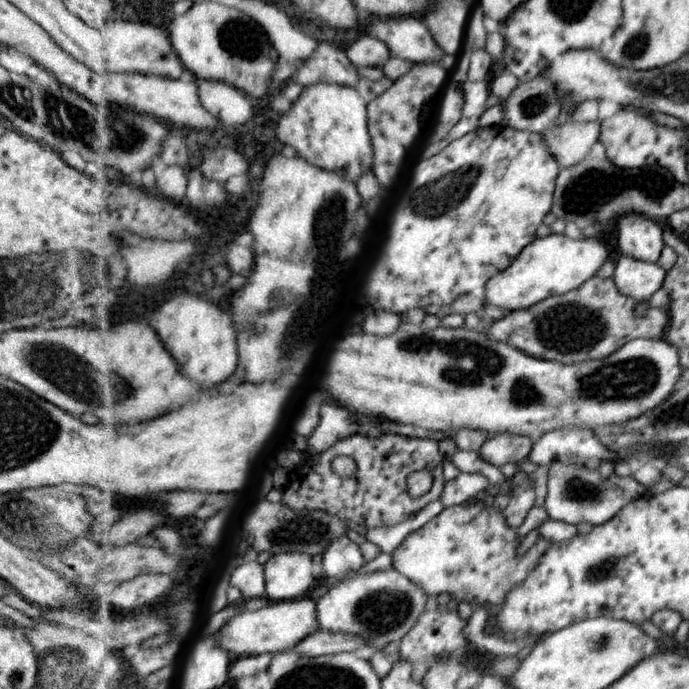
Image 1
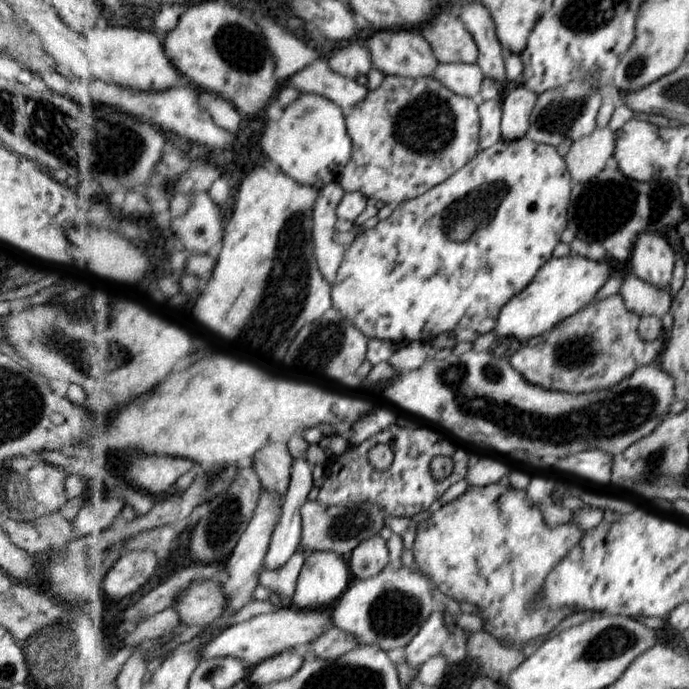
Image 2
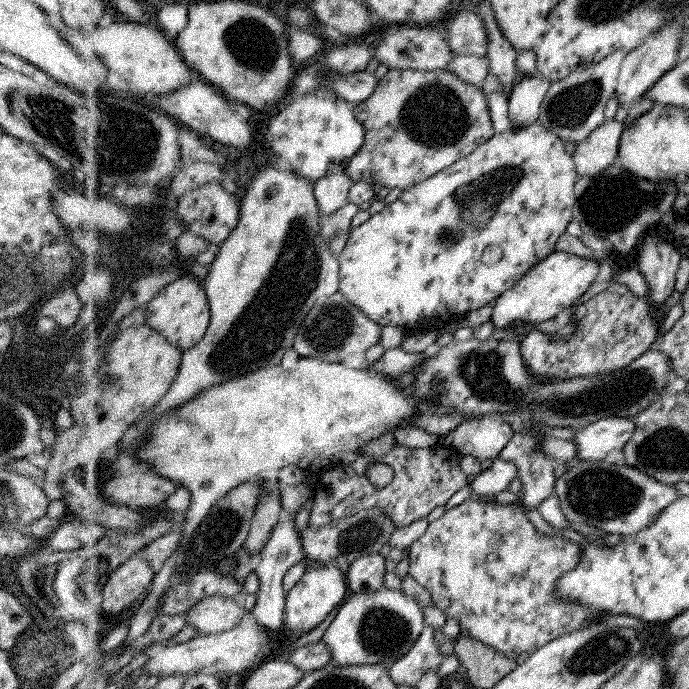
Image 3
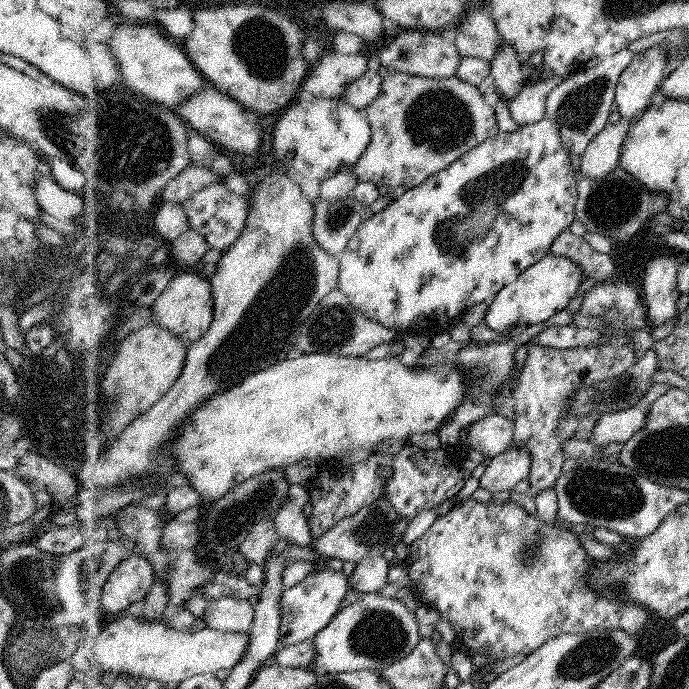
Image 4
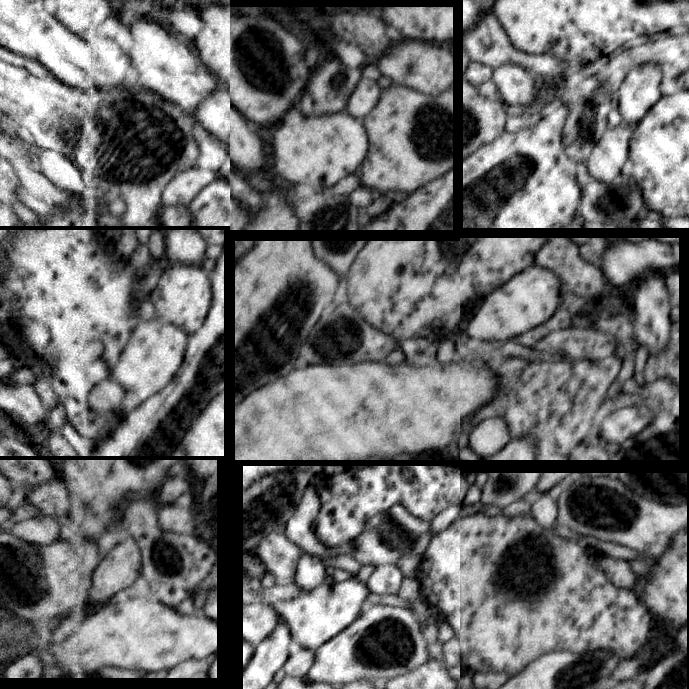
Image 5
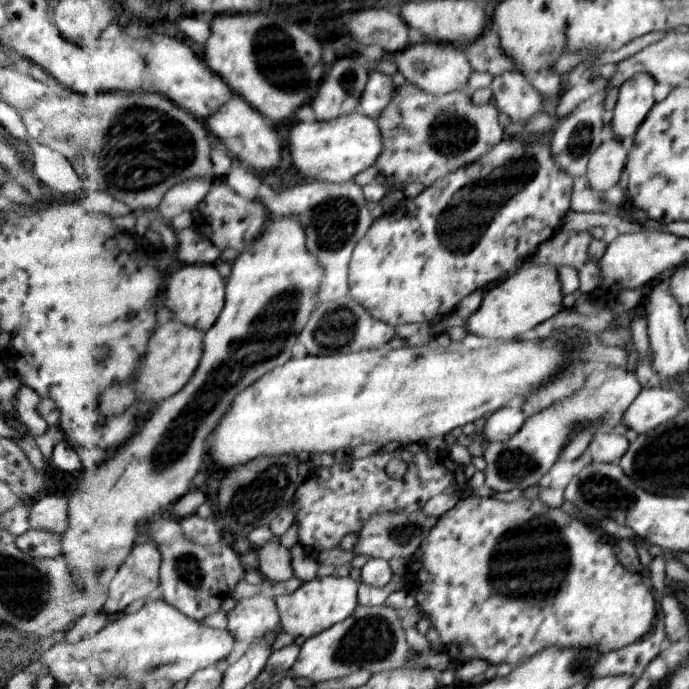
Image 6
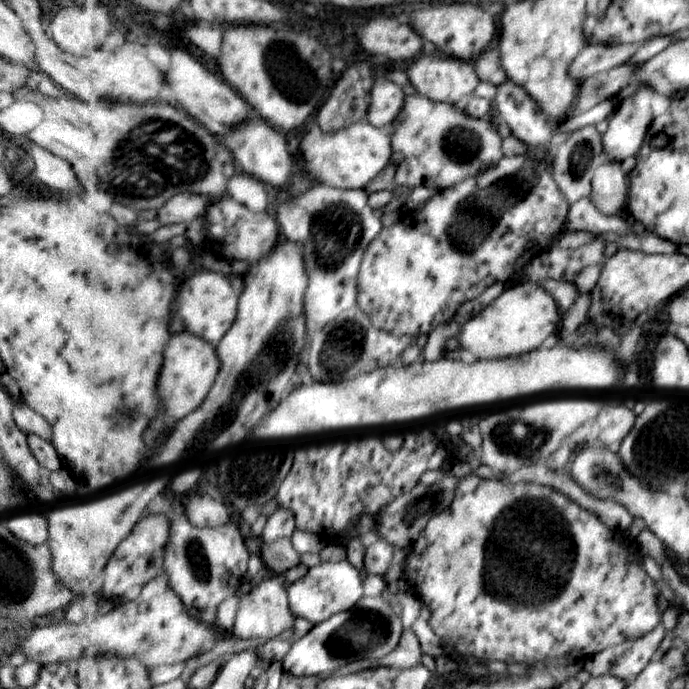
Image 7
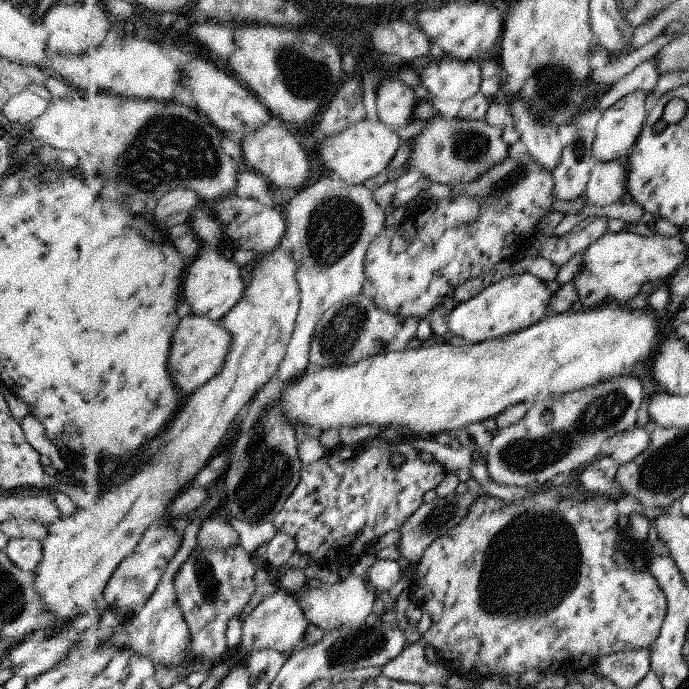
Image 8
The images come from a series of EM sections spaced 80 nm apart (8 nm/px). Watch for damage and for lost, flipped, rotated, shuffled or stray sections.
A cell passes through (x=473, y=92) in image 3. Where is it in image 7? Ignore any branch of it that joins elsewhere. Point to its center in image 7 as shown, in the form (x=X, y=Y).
(x=438, y=145)

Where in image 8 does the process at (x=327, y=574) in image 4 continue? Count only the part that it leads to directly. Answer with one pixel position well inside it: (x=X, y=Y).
(x=333, y=606)

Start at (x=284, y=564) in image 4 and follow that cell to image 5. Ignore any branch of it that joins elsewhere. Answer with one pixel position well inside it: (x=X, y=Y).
(x=271, y=656)

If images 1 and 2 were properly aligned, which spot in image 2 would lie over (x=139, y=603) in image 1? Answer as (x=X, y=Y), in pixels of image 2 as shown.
(x=127, y=585)

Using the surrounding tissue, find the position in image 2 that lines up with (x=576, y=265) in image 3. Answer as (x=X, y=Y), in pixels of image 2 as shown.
(x=572, y=275)

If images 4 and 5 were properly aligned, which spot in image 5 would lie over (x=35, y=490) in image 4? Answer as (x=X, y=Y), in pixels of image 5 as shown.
(x=22, y=479)

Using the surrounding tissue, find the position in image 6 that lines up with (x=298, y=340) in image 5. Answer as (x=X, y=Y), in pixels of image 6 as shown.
(x=293, y=329)

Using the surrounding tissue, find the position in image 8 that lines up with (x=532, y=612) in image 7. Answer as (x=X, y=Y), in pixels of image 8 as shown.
(x=533, y=619)

